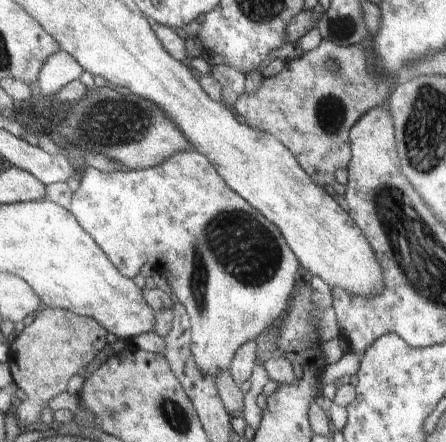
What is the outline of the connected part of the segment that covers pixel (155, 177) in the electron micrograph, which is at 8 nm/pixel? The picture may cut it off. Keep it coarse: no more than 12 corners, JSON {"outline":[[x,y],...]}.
{"outline":[[193,149],[68,208],[165,276],[217,380],[290,308],[282,230]]}

